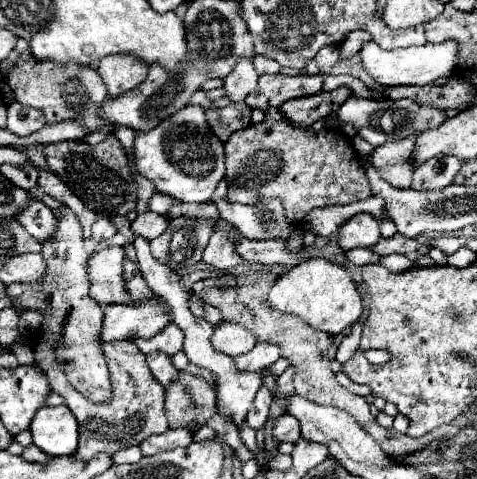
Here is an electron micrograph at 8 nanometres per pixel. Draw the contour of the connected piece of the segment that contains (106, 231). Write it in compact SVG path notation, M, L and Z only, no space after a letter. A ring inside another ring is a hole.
M98 219L94 225L92 225L92 239L100 241L100 239L110 239L112 235L116 235L116 227L106 219Z

